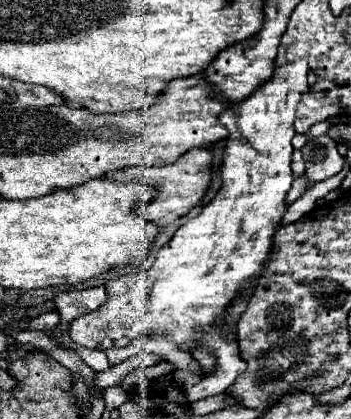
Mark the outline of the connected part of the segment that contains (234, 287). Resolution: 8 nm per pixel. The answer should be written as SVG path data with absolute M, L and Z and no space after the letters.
M307 59L283 65L275 63L271 79L259 85L251 93L251 97L231 105L219 115L219 123L229 131L227 143L223 147L223 163L219 167L221 175L219 193L207 205L203 205L201 213L195 219L189 219L185 225L181 225L167 245L157 249L155 261L145 275L143 273L117 275L105 283L107 301L97 311L85 313L71 321L69 335L75 343L85 345L89 349L107 351L111 347L127 347L133 339L147 335L167 339L179 351L185 353L195 353L197 349L207 347L211 355L215 355L215 367L207 375L203 375L201 387L185 389L189 403L205 399L207 395L225 393L235 383L235 379L241 373L245 373L245 361L239 355L237 337L233 333L233 327L225 319L229 315L229 309L243 295L245 285L249 285L253 277L261 273L263 263L271 251L271 239L277 229L277 223L283 219L289 207L285 195L291 189L293 181L291 169L291 153L293 153L291 139L295 135L293 121L299 99L309 89L307 71L309 71Z

